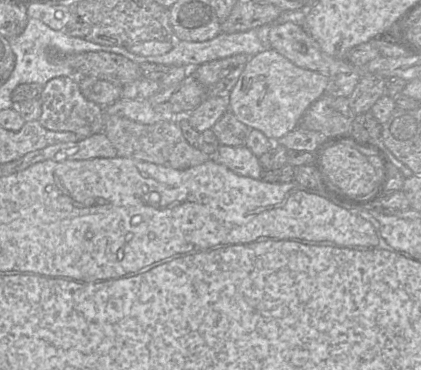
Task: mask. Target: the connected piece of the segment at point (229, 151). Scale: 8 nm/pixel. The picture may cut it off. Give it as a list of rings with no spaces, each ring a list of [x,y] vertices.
[[[220,145],[215,156],[211,158],[238,175],[257,180],[262,179],[264,170],[260,165],[259,158],[246,145]]]

